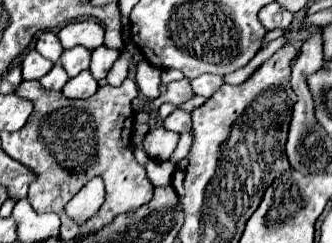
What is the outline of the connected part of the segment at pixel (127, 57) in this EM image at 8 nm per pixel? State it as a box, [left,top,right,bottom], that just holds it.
[107,43,139,87]

